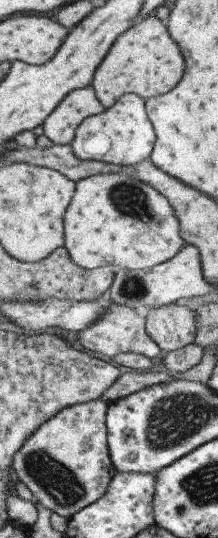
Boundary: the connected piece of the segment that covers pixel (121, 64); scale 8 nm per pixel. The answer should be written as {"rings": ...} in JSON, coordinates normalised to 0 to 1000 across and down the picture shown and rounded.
{"rings":[[[674,30],[647,41],[601,46],[528,72],[436,128],[413,158],[445,186],[486,203],[509,201],[509,195],[573,173],[610,173],[656,186],[729,178],[784,167],[830,141],[839,108],[812,93],[812,82],[775,71],[757,48],[720,32]]]}

